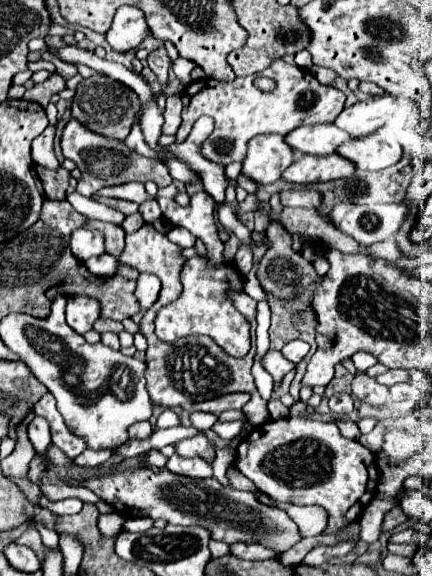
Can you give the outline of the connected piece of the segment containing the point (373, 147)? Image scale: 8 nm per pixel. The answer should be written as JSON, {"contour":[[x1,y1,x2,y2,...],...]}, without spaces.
{"contour":[[385,128,365,136,363,140,349,140,337,148,337,154,355,164,357,170,383,170,401,158,401,144,387,134]]}

